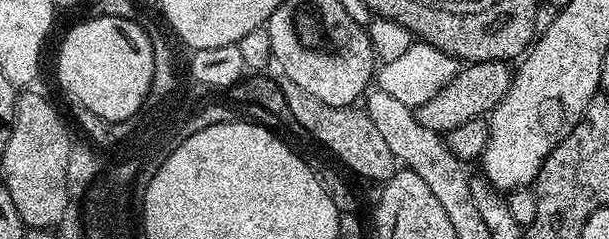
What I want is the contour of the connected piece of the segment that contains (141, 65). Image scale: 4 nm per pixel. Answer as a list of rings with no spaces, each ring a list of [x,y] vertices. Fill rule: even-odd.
[[[96,17],[96,18],[86,18],[83,24],[78,24],[66,37],[62,40],[62,49],[58,52],[58,80],[60,83],[66,87],[66,92],[72,97],[77,103],[84,105],[92,114],[96,114],[100,119],[108,121],[124,121],[133,116],[139,115],[141,110],[141,104],[144,102],[146,96],[150,90],[150,83],[153,80],[153,50],[152,42],[149,41],[148,34],[142,29],[141,25],[138,24],[137,19],[135,20],[125,20],[124,18],[114,18],[114,17]]]

